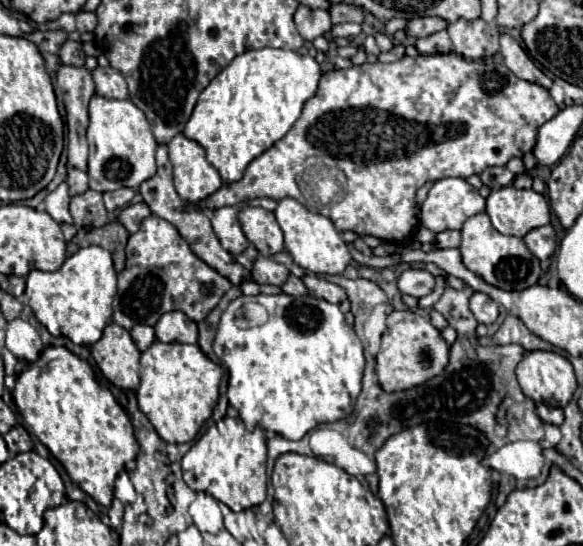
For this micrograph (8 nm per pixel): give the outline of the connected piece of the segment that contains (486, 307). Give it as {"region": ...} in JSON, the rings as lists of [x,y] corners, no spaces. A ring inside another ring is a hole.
{"region":[[[476,292],[470,298],[470,310],[474,312],[474,316],[476,316],[476,320],[480,324],[492,324],[498,318],[498,314],[500,314],[498,304],[490,296],[486,296],[482,292]]]}

